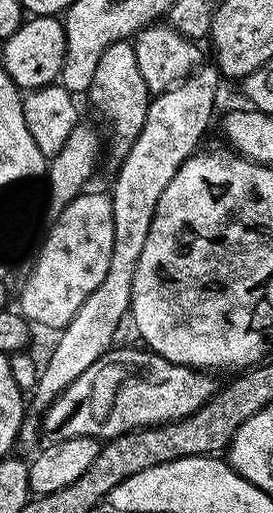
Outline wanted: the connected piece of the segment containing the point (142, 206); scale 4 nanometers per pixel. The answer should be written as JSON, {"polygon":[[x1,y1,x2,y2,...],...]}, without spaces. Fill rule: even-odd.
{"polygon":[[203,64,192,72,184,82,178,82,164,94,154,95,148,101,145,124,133,140,129,152,118,163,115,183,109,187,113,204,113,256,109,256,109,272,105,280,89,292,89,300,81,304,77,316,58,335,59,343,51,350,47,363,42,363,35,389,30,391,29,406,42,412,93,364,102,354,112,349,115,333,119,330,123,318,128,317,131,309,131,289,133,272,137,272,137,260,141,260,141,248,149,236,153,216,157,212,157,200,161,192,169,185,169,180,181,168,181,164,200,149,199,141,211,122,211,113,215,110,215,97,219,94,221,75,214,65]]}

